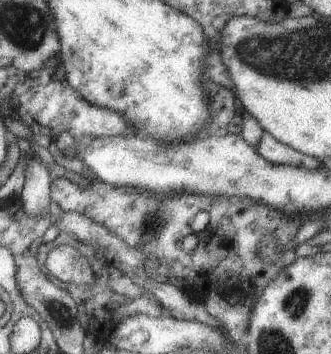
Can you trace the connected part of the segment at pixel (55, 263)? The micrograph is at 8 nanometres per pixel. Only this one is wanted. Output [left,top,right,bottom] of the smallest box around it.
[48,245,95,284]

